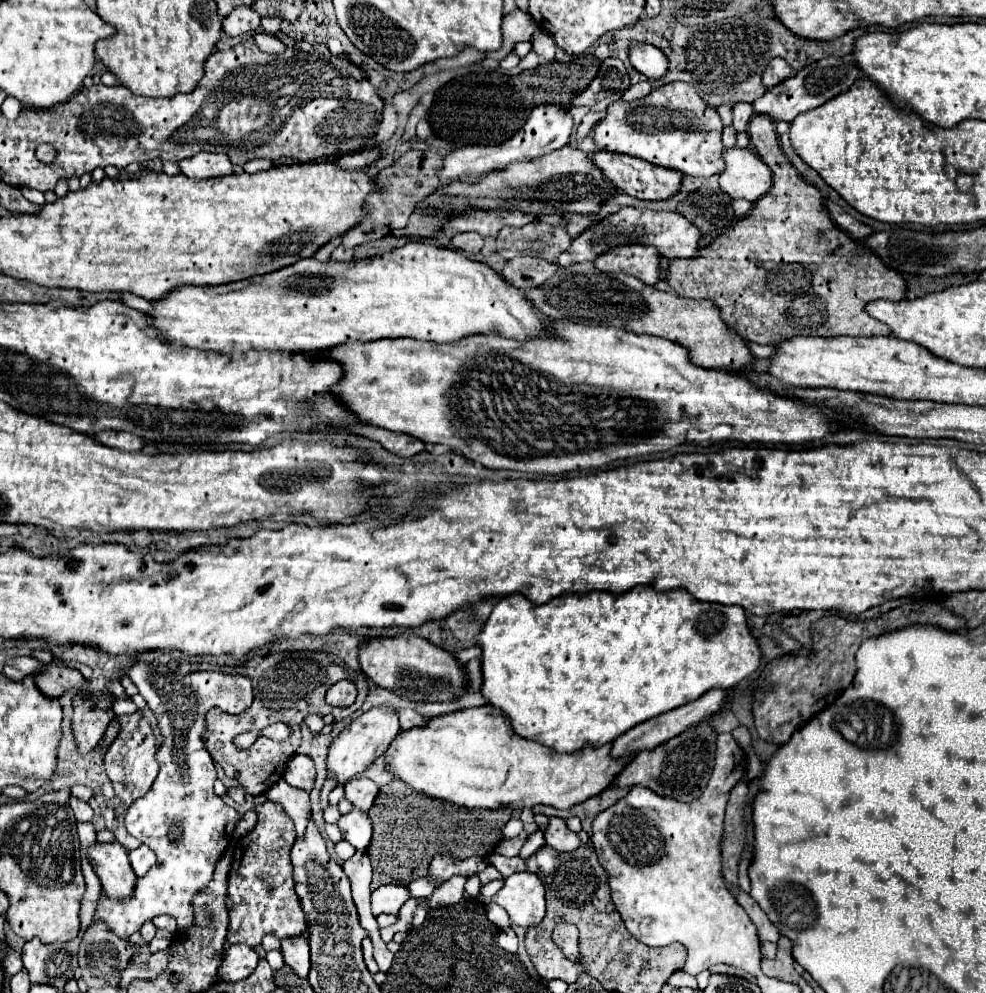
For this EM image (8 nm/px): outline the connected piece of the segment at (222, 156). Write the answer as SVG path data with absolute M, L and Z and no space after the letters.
M197 153L179 163L181 173L191 179L207 179L207 177L221 177L233 173L233 163L227 153Z

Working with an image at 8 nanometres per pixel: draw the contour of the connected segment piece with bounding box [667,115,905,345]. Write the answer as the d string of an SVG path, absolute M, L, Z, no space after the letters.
M755 115L749 123L749 129L747 129L747 135L751 139L751 145L755 147L757 155L765 161L765 165L773 171L773 177L775 177L775 185L769 189L769 193L765 193L755 205L753 209L749 211L747 217L739 219L727 233L719 235L707 249L701 249L697 257L693 259L671 259L669 261L669 269L667 269L667 285L681 297L687 297L687 299L711 299L715 305L719 305L721 309L721 317L737 329L737 333L741 333L747 341L755 341L755 343L763 343L763 345L773 345L773 341L787 341L789 337L795 337L795 335L805 335L805 337L813 337L813 335L819 335L819 337L833 337L833 335L851 335L851 337L863 337L863 335L889 335L889 327L879 323L877 319L869 317L865 313L865 305L869 301L875 301L875 299L891 299L891 301L899 301L905 297L905 281L903 277L889 269L887 265L881 263L881 259L869 251L865 245L861 245L859 241L853 241L843 229L837 231L837 225L829 219L829 213L823 205L823 197L821 193L813 187L813 185L807 185L799 173L795 171L795 167L787 161L787 157L783 155L781 147L779 147L779 137L775 133L775 123L773 119L765 117L765 115Z

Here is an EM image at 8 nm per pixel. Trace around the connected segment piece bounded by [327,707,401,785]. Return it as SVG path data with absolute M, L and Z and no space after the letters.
M373 707L351 721L331 743L327 753L327 771L335 775L337 785L345 785L349 779L359 777L377 757L381 757L389 743L399 733L399 719L393 707Z

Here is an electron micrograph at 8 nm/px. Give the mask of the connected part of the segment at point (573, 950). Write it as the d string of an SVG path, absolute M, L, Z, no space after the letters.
M559 923L557 929L553 931L553 939L557 945L561 945L561 949L573 959L579 949L577 949L577 927L575 925L567 925L567 923Z

